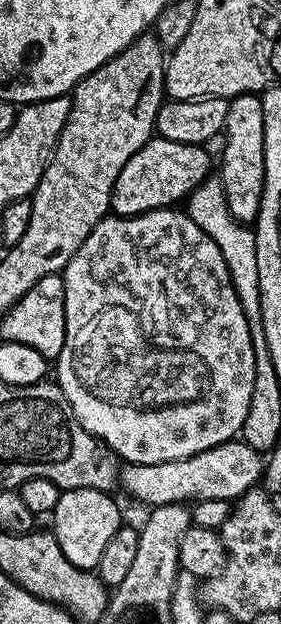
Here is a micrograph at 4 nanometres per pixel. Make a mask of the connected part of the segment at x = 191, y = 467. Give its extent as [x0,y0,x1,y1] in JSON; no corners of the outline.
[119,438,263,506]

